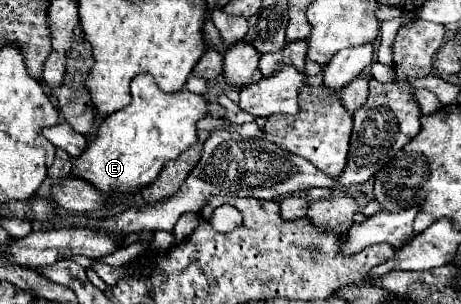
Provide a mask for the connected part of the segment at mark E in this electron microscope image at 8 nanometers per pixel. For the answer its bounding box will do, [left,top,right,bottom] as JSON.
[73,75,209,195]

